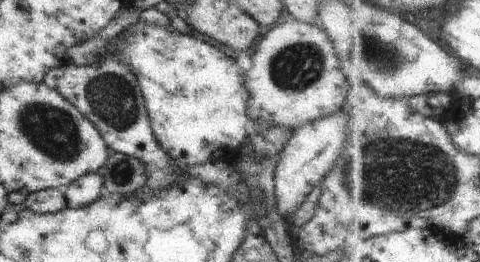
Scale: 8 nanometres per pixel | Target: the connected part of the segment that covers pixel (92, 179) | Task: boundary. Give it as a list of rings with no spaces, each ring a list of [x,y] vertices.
[[[88,173],[62,188],[66,204],[70,209],[88,206],[100,199],[104,181],[101,175]]]

